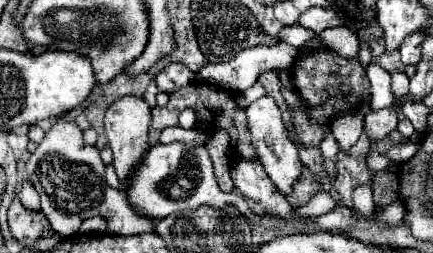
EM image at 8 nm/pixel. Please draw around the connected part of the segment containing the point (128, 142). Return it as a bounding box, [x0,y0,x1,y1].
[105,96,151,184]

